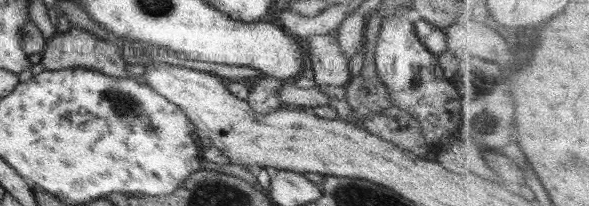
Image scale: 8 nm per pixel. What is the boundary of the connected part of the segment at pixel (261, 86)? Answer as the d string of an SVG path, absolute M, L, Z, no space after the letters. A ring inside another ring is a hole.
M264 74L258 76L258 80L251 86L249 96L246 101L250 103L257 114L271 112L283 107L278 99L278 90L285 80L279 80Z

